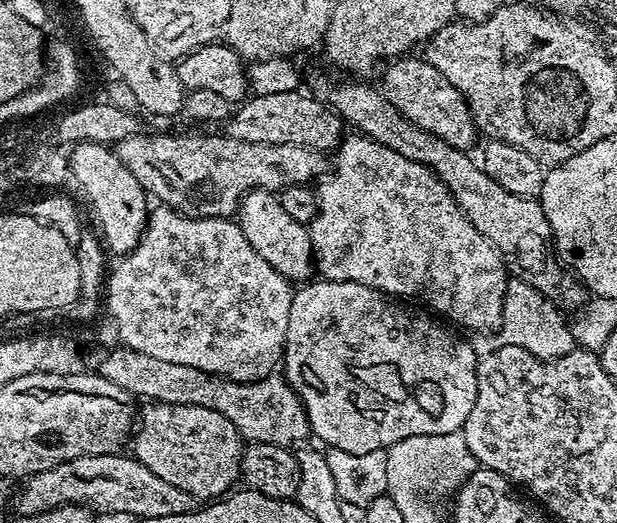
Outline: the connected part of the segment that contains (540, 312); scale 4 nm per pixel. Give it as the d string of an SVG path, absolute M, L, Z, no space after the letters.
M513 282L505 293L505 309L501 315L499 338L501 344L514 344L527 350L532 356L546 362L557 360L575 351L575 341L570 325L565 324L562 309L553 305L541 292L537 292L530 284Z

